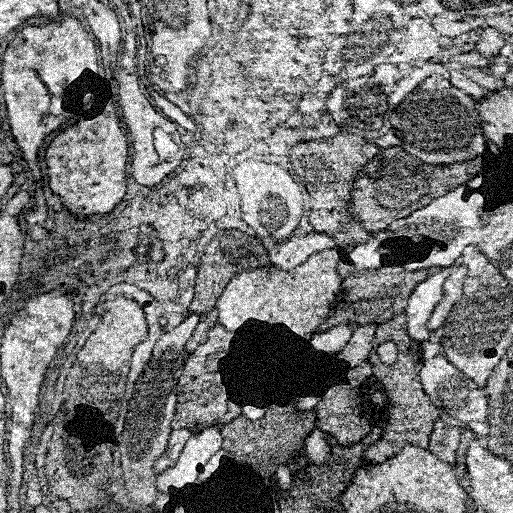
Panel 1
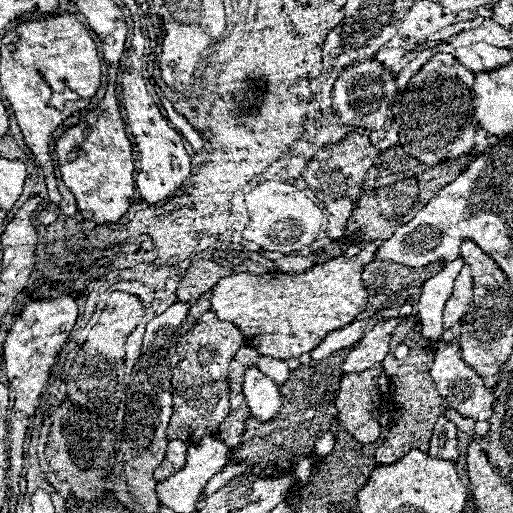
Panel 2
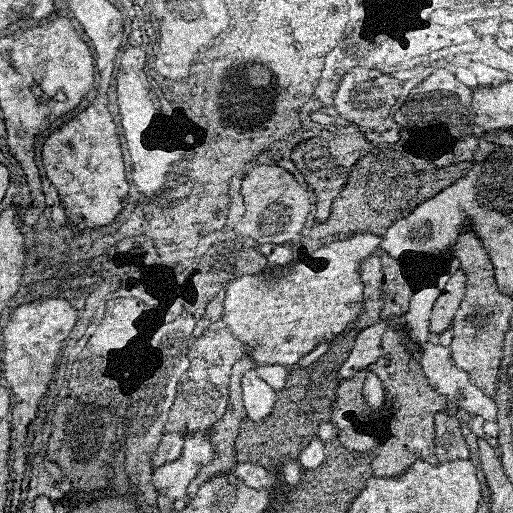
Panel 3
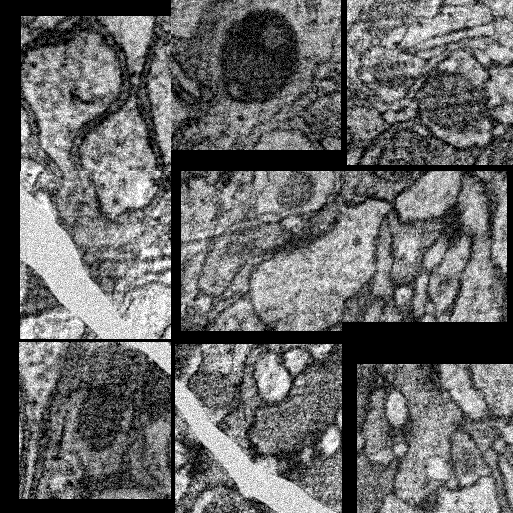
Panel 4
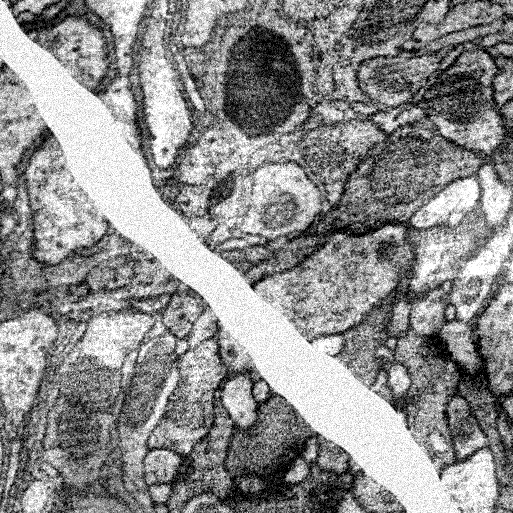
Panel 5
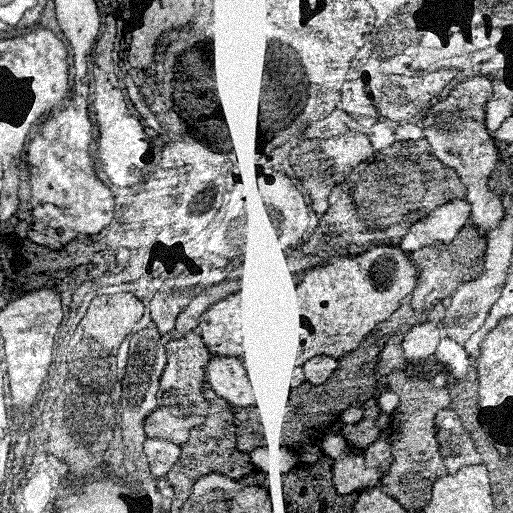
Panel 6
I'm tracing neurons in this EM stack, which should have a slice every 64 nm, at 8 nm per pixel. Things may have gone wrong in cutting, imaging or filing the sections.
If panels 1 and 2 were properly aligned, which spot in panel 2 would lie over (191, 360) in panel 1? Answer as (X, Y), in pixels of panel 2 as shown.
(178, 348)

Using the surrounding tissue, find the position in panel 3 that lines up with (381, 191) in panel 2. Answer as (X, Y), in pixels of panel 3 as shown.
(378, 179)

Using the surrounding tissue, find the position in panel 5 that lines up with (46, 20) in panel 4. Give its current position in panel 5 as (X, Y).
(32, 1)

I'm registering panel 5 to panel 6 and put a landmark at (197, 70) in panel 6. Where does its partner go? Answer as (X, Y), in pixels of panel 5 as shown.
(246, 51)

